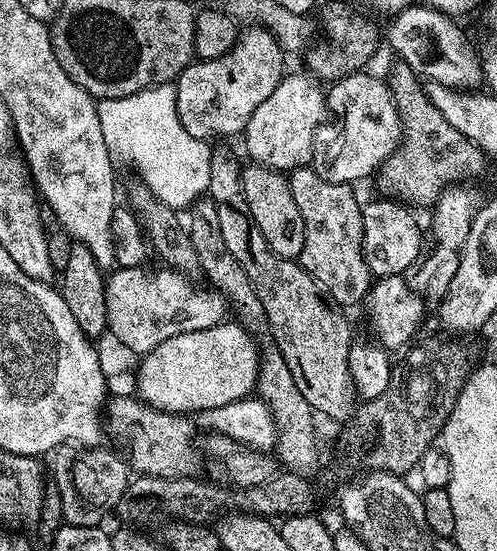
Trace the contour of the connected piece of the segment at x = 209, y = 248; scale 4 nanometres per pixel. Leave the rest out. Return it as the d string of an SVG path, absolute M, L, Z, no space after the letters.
M199 200L194 203L192 213L194 213L194 219L188 222L192 248L196 248L198 265L202 272L206 272L206 276L210 280L209 285L213 289L221 291L227 300L229 309L233 313L234 310L238 313L237 321L244 329L255 336L265 335L268 327L264 308L260 304L260 296L256 296L256 288L252 288L252 284L248 280L248 272L244 272L244 268L240 268L240 264L236 264L232 252L228 252L228 244L224 244L224 236L220 233L218 209L209 200Z

